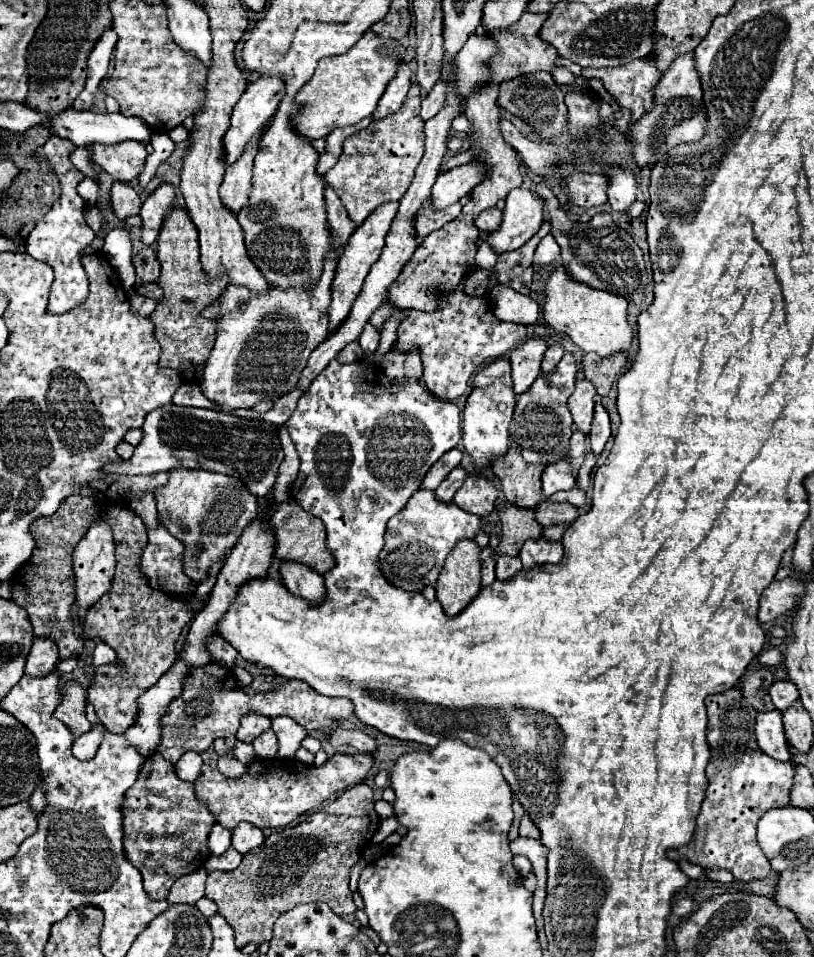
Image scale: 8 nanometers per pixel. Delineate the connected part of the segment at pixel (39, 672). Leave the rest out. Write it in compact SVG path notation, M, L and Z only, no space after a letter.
M36 637L32 643L32 651L26 663L26 675L32 677L46 677L58 665L58 647L54 639Z

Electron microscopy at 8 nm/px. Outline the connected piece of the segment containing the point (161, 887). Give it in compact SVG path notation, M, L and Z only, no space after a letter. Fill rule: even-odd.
M152 753L138 781L124 799L124 851L144 877L144 889L152 899L166 899L172 883L200 867L210 857L208 833L216 823L214 815L194 795L194 783L178 779L174 765Z

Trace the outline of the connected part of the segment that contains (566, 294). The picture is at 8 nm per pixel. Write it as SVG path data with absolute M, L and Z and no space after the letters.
M558 265L550 273L544 295L546 295L544 305L546 323L558 333L568 335L574 341L574 345L578 345L584 353L594 351L600 357L606 357L630 349L632 329L626 321L626 307L628 307L626 299L616 297L608 291L588 287L586 283L578 283L576 279L572 279L572 275L566 271L564 265Z

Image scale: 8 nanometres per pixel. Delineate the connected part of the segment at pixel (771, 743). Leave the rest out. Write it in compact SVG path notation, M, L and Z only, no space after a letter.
M768 711L758 713L756 717L756 741L760 749L778 761L790 761L788 741L782 727L782 713L780 711Z

